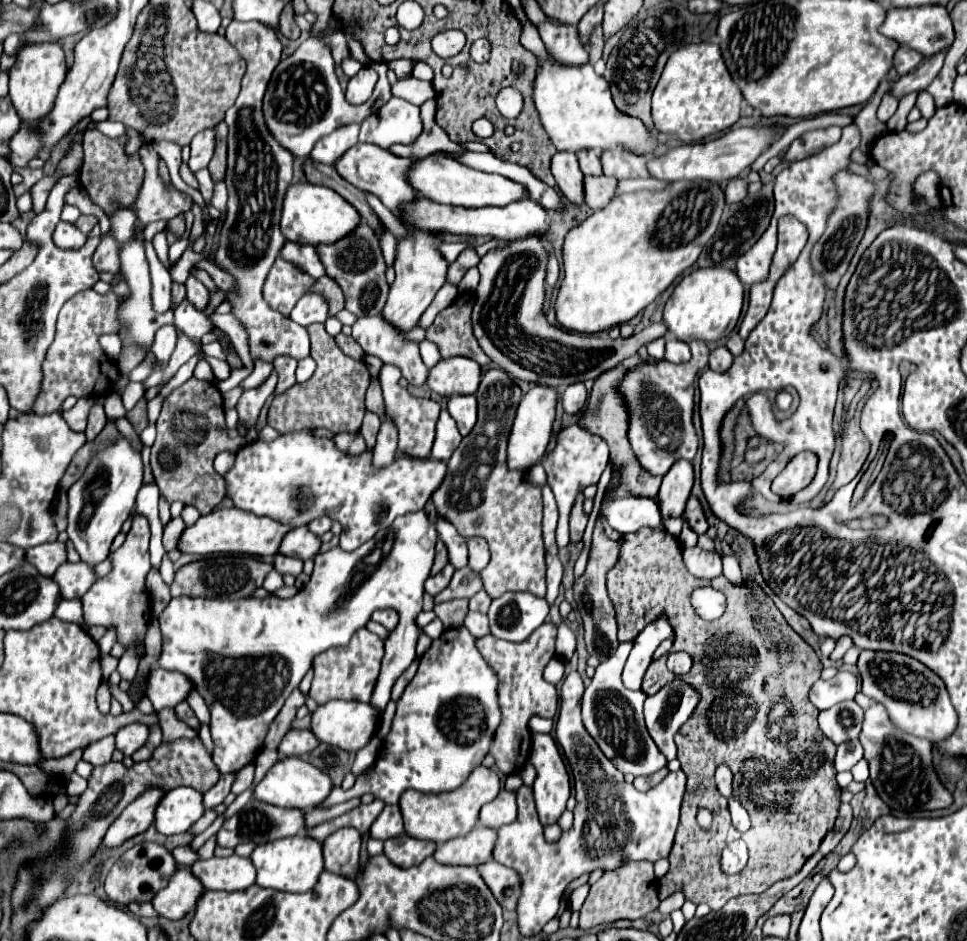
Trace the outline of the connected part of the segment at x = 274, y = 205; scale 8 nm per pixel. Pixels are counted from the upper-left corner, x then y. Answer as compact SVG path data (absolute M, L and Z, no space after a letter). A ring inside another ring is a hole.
M233 20L227 28L225 38L243 54L249 70L243 78L243 88L237 102L227 110L225 122L229 126L229 160L225 184L229 190L227 218L221 226L219 246L215 252L217 262L221 262L229 274L237 278L237 290L227 296L233 304L233 314L243 322L249 332L251 356L273 362L277 354L287 354L297 360L310 355L310 339L307 330L295 324L291 318L283 318L279 312L271 310L263 300L261 288L267 278L279 250L283 248L283 234L279 230L279 214L283 206L283 194L293 178L293 156L267 134L263 126L261 100L267 82L281 60L281 42L275 30L261 22L239 22ZM277 254L277 256L275 256Z

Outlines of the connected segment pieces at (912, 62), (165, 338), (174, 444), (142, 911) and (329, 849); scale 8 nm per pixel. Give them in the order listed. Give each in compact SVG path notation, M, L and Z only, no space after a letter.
M901 46L897 52L895 52L895 60L893 60L893 66L895 70L903 76L911 70L915 70L923 60L919 58L919 54L915 54L915 50L907 50L905 46Z
M163 326L159 328L151 346L151 352L155 354L155 366L157 370L163 370L175 350L175 342L177 342L177 332L173 326Z
M191 376L185 384L175 388L163 400L163 410L161 410L161 416L157 420L157 440L151 446L151 468L153 468L153 476L155 476L155 482L157 482L159 490L161 490L161 494L169 502L179 500L183 504L191 504L201 514L213 512L219 506L219 502L225 498L223 476L213 470L215 456L219 452L223 452L223 450L233 450L235 448L235 440L231 440L227 436L227 428L225 428L225 418L223 418L223 408L221 406L223 406L223 400L221 400L221 392L217 390L217 386L211 384L211 382L203 382L203 380L197 380L195 376Z
M129 902L127 904L127 908L135 914L135 916L147 916L147 918L151 918L151 916L157 916L155 914L155 908L149 904L149 902L145 902L145 904L137 904L137 902Z
M339 828L335 834L323 840L323 862L325 870L355 878L359 870L359 848L361 834L355 828Z

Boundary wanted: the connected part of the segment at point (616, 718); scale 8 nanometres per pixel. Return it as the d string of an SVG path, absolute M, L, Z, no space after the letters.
M621 642L617 652L597 666L595 676L583 694L581 716L585 730L597 742L601 752L615 764L617 770L621 770L623 774L643 776L661 770L667 764L667 760L663 758L663 754L659 754L659 748L655 746L645 728L643 702L647 696L639 690L627 690L621 680L621 672L631 648L633 642Z

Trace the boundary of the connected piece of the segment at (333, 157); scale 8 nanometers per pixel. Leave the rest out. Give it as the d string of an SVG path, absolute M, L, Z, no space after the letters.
M347 124L341 126L339 130L323 136L311 150L311 158L323 164L333 164L339 160L339 154L347 152L351 146L357 144L357 134L359 134L359 124Z

